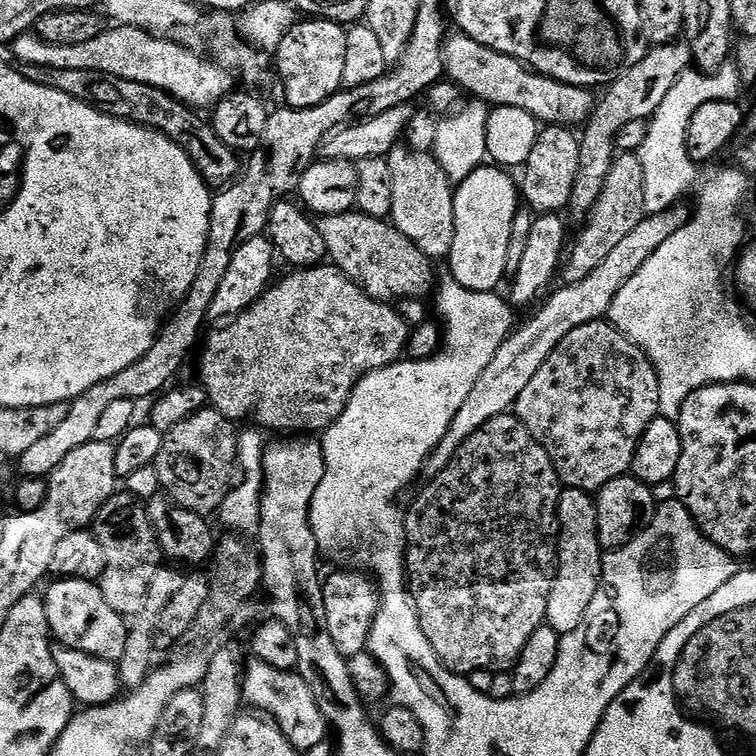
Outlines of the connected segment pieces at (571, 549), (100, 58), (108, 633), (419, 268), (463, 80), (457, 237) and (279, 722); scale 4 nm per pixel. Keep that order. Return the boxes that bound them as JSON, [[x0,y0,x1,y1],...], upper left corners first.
[[546,488,604,632],[10,26,234,110],[43,578,128,662],[318,210,437,302],[444,35,598,126],[446,166,522,292],[242,659,328,754]]

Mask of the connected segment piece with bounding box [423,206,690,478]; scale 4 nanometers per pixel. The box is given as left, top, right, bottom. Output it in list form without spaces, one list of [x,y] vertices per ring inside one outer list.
[[[673,206],[664,212],[645,215],[644,220],[638,222],[638,226],[634,226],[632,233],[587,278],[582,278],[582,282],[564,284],[560,286],[560,289],[557,287],[535,309],[537,312],[521,328],[519,325],[512,335],[502,342],[502,346],[496,351],[494,358],[490,358],[490,366],[486,366],[486,370],[482,370],[482,378],[478,378],[478,382],[474,382],[474,390],[470,390],[466,402],[462,402],[462,410],[458,410],[458,414],[454,416],[454,422],[450,422],[450,430],[446,430],[446,438],[442,438],[438,447],[429,454],[428,460],[424,464],[423,475],[431,478],[442,474],[442,470],[446,470],[446,466],[450,466],[450,462],[456,456],[456,451],[460,449],[462,442],[466,442],[466,438],[470,438],[470,434],[482,430],[482,426],[486,426],[486,422],[490,422],[490,418],[505,415],[515,405],[518,394],[522,394],[522,390],[526,390],[530,378],[534,378],[534,374],[538,374],[542,362],[546,362],[546,358],[550,358],[550,354],[558,346],[558,342],[562,342],[562,338],[566,338],[566,334],[570,334],[570,330],[578,330],[578,326],[586,326],[595,320],[605,319],[618,290],[622,290],[622,286],[626,286],[626,282],[630,282],[630,278],[634,278],[634,274],[638,274],[642,262],[646,262],[646,258],[650,258],[650,254],[654,254],[654,250],[658,250],[658,246],[662,246],[662,242],[666,242],[666,238],[670,238],[670,234],[674,234],[684,227],[689,219],[689,209],[684,209],[684,206]]]

